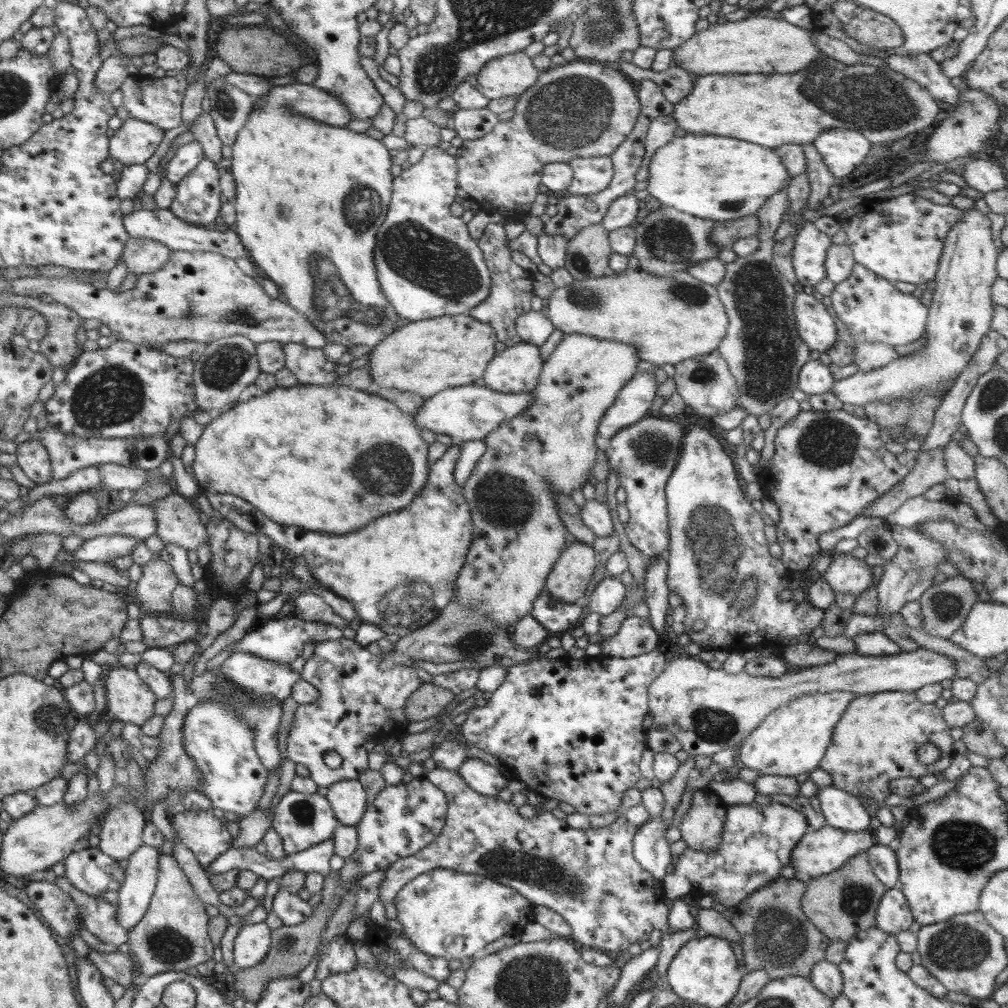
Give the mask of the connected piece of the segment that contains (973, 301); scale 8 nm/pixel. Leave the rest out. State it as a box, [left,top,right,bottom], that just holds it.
[830,209,999,407]

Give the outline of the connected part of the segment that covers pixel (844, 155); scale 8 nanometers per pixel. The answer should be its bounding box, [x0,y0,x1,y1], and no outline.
[814,128,872,179]

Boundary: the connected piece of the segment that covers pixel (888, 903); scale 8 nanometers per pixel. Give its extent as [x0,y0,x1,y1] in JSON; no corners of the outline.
[875,886,915,935]

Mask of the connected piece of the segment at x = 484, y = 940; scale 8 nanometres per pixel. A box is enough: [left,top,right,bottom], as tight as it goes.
[393,869,534,960]

